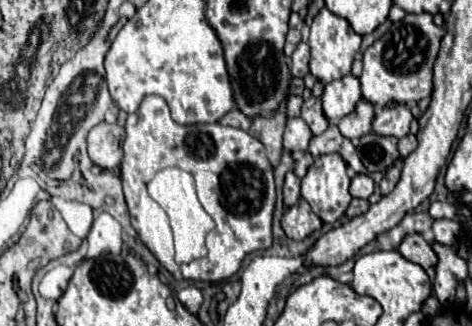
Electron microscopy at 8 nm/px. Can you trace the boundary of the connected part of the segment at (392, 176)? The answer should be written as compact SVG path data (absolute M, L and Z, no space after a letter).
M395 163L387 173L385 173L385 177L383 177L383 181L381 181L381 195L387 195L395 185L397 185L397 181L399 181L399 177L401 177L401 163Z

